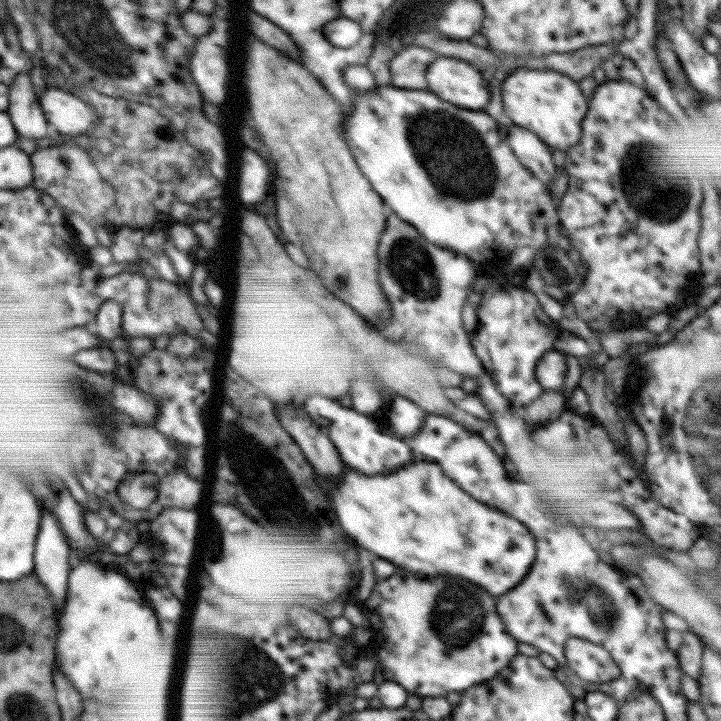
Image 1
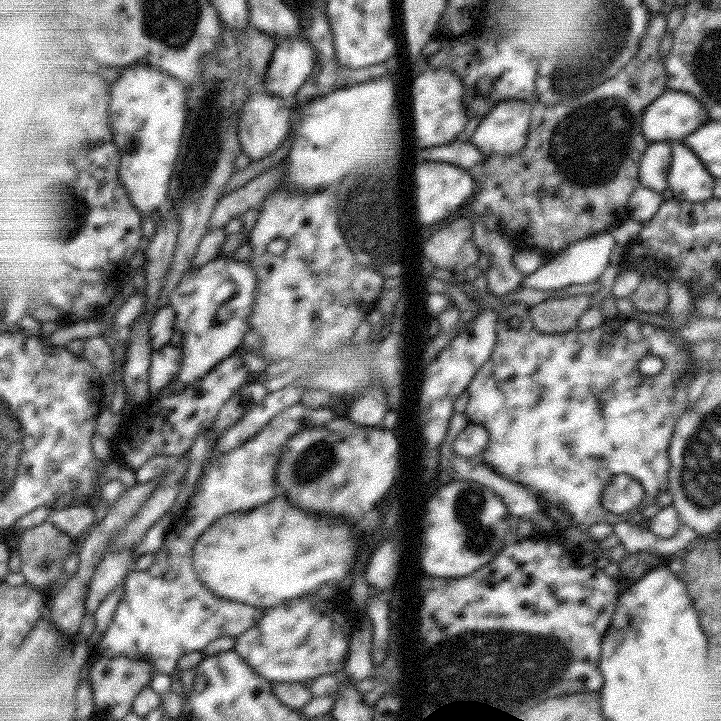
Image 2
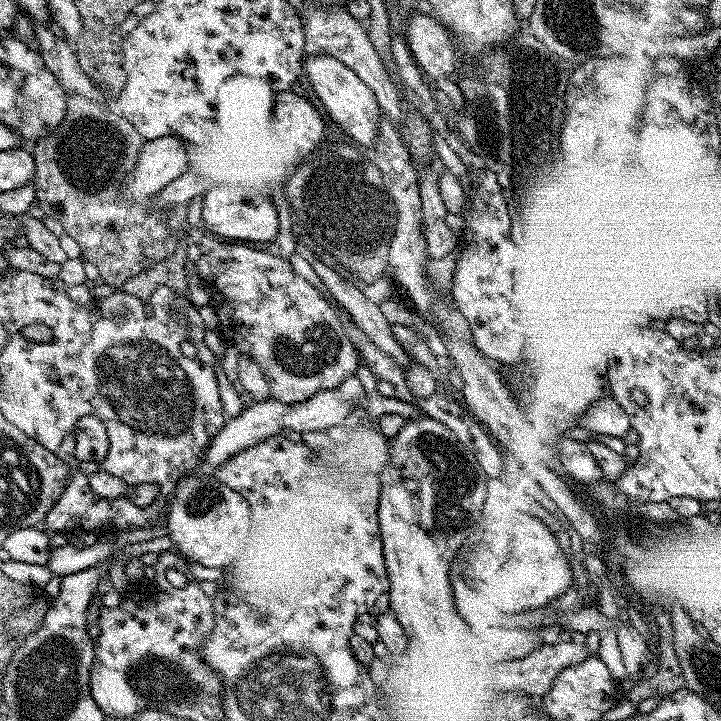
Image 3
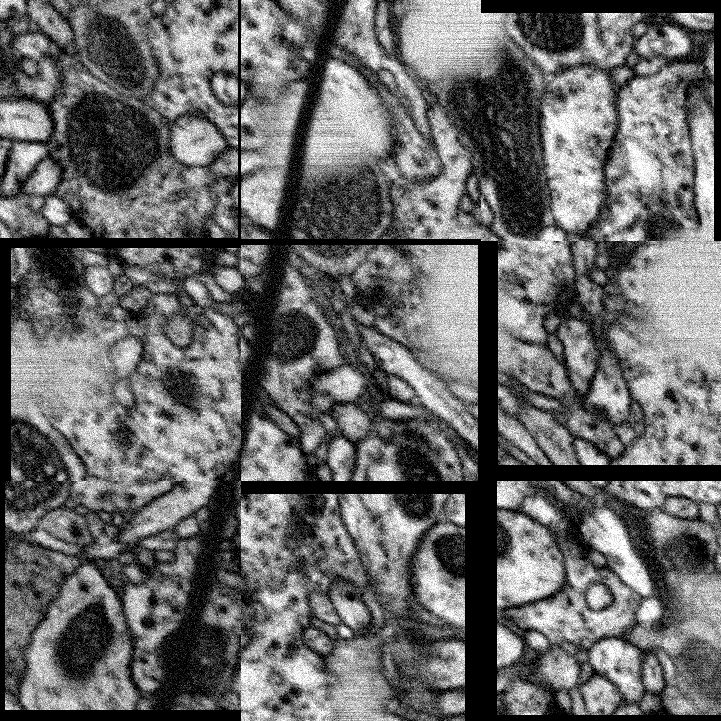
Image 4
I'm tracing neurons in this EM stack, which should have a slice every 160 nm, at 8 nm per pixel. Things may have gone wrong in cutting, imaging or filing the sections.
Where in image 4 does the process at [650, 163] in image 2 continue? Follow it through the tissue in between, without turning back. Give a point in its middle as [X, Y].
[47, 174]

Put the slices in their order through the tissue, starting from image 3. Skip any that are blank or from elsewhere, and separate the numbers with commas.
3, 4, 2, 1

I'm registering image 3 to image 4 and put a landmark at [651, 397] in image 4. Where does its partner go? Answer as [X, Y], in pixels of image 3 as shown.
[645, 403]

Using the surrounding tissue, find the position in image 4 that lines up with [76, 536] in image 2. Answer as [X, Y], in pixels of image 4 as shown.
[667, 529]

